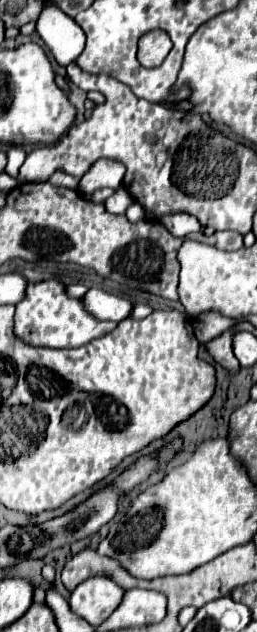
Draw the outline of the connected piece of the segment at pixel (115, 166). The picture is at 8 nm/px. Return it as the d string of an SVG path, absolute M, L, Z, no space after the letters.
M102 158L98 162L94 162L92 170L86 172L82 178L80 178L80 186L78 190L82 194L92 194L94 190L98 188L114 188L118 190L122 186L122 178L124 178L124 172L126 172L126 166L118 160L108 160L108 158Z

